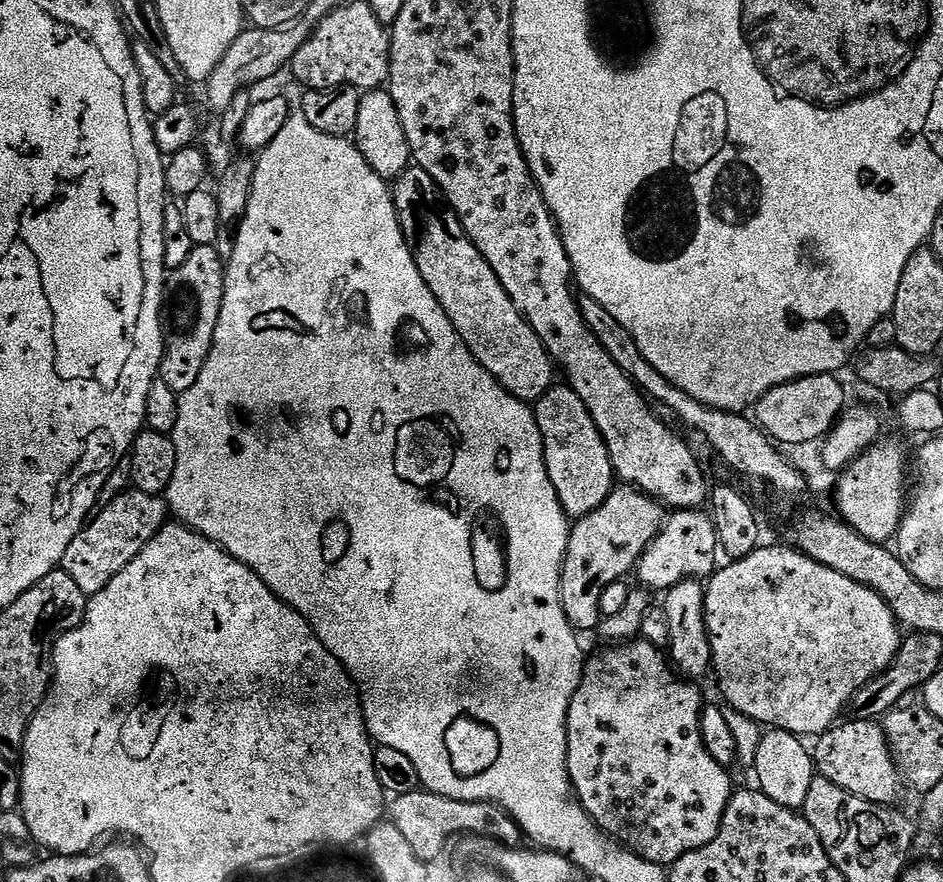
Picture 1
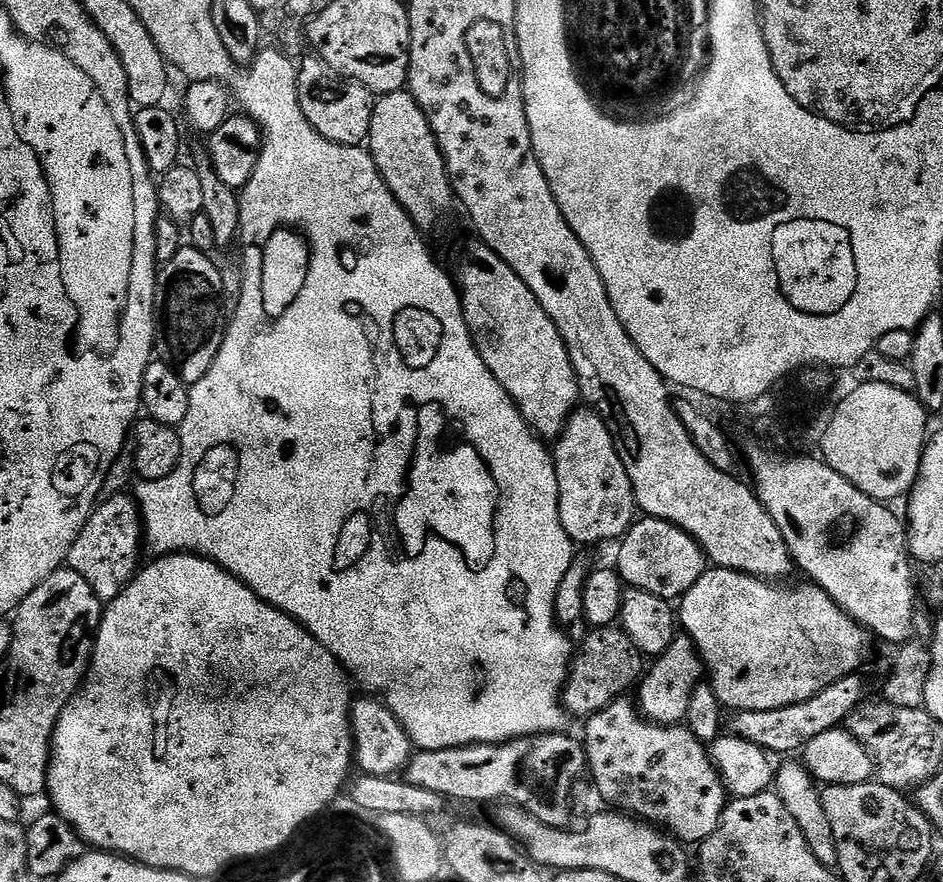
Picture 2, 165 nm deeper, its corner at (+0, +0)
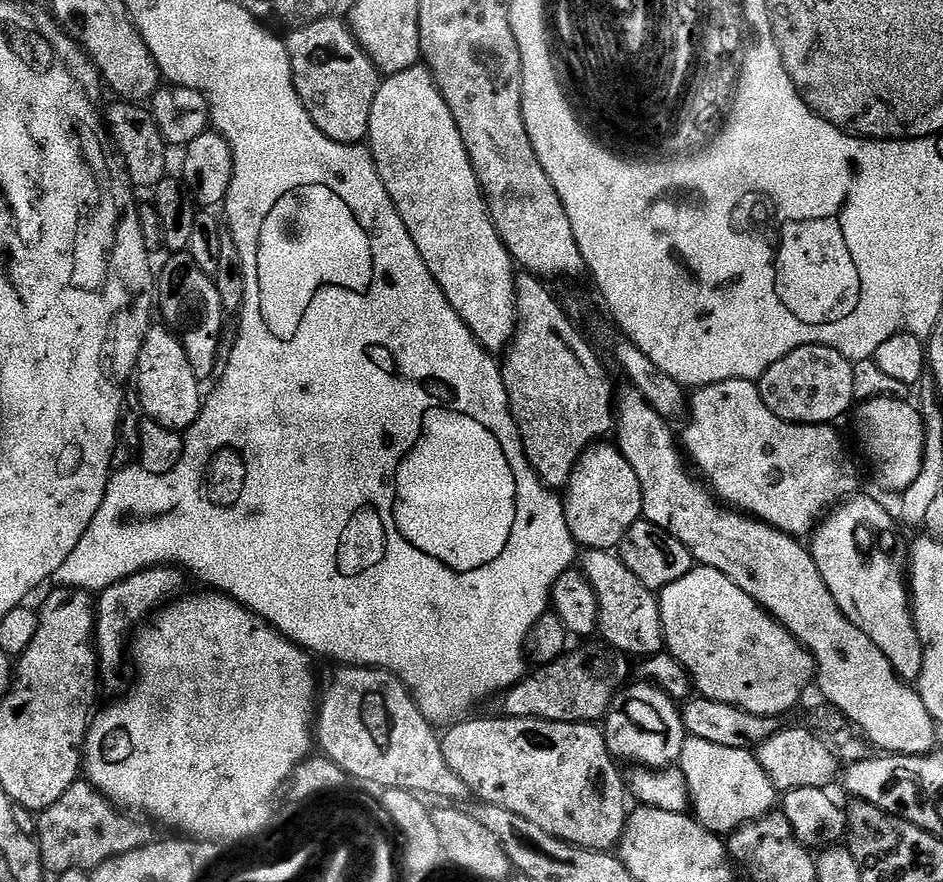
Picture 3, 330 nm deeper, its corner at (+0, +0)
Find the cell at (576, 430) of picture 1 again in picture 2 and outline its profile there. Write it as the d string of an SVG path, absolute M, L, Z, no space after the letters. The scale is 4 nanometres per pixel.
M578 408L555 444L552 453L559 486L559 518L567 536L578 546L621 539L635 521L636 507L632 483L604 420L595 409Z

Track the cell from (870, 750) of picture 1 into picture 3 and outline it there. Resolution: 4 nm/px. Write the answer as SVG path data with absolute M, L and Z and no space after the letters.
M807 726L800 728L781 727L766 742L755 749L762 770L766 770L766 778L775 786L777 793L796 792L806 788L827 789L828 784L837 783L842 772L842 764L836 761L834 753L828 749L829 741L812 732Z

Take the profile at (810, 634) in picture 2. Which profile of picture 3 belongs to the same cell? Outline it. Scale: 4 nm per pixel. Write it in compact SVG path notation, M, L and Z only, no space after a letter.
M693 566L688 573L682 578L678 578L678 582L674 582L670 586L659 589L658 599L660 602L660 617L662 618L662 626L664 627L664 648L667 655L671 656L685 672L688 673L695 691L699 693L703 699L717 700L718 702L726 702L738 706L742 710L746 710L750 714L758 714L759 716L775 716L783 717L783 712L788 712L800 700L800 695L804 692L804 679L810 676L810 657L805 652L804 647L797 640L791 638L785 639L785 644L781 648L752 648L752 612L757 611L756 603L748 597L745 592L738 590L738 586L734 586L734 582L730 582L730 578L726 578L726 574L722 574L713 568L703 566Z

